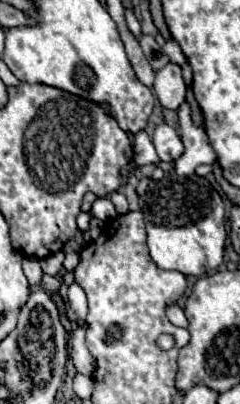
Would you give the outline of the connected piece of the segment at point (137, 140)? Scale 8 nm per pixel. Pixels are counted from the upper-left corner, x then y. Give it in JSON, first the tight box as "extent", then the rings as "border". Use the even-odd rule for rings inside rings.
{"extent":[134,131,171,173],"border":[[[141,131],[134,136],[134,161],[139,166],[158,164],[165,173],[171,171],[168,162],[161,161],[156,153],[155,147],[146,131]]]}

